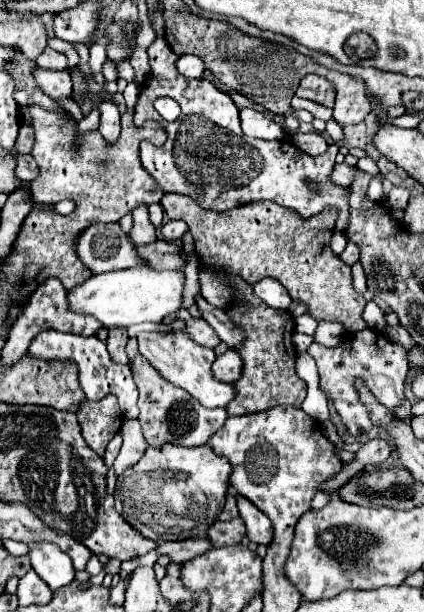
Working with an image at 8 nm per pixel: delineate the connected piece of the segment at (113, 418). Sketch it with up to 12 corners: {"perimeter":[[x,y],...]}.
{"perimeter":[[117,396],[85,398],[77,420],[87,446],[103,456],[123,424]]}

